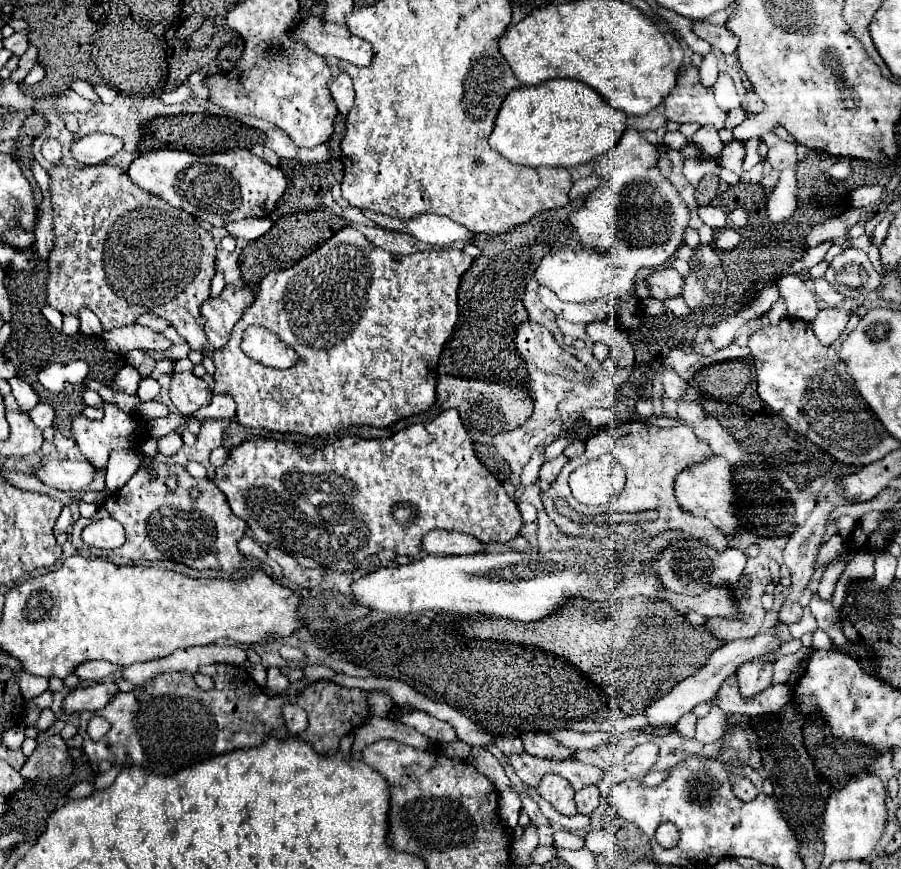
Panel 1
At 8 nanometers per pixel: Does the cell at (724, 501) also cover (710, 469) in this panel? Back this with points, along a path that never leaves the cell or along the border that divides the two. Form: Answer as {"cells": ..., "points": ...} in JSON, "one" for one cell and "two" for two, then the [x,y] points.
{"cells":"one","points":[[715,485]]}

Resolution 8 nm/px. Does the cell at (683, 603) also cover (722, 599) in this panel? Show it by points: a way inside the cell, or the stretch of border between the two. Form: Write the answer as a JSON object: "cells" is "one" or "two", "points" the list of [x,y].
{"cells":"one","points":[[712,608]]}

